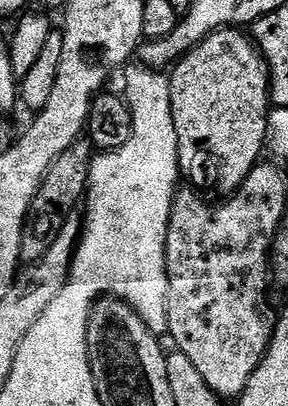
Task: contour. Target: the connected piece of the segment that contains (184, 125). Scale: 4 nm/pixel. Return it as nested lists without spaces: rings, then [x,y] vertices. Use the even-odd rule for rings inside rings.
[[[237,27],[216,29],[172,66],[168,74],[171,91],[171,114],[178,136],[180,176],[192,188],[209,193],[228,195],[240,187],[247,175],[262,160],[269,136],[269,64],[261,55],[252,36]]]

